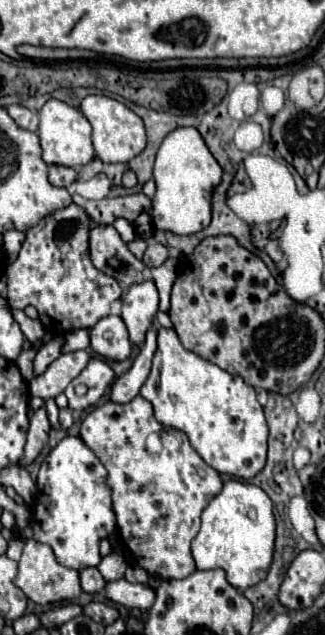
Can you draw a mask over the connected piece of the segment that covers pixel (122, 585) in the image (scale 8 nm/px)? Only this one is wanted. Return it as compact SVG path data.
M119 579L113 583L107 583L107 597L125 607L151 609L155 601L155 589L151 585L129 583L127 579Z

